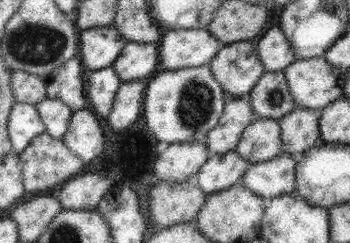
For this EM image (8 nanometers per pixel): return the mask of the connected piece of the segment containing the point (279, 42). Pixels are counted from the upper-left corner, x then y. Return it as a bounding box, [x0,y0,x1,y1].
[255,26,295,71]

